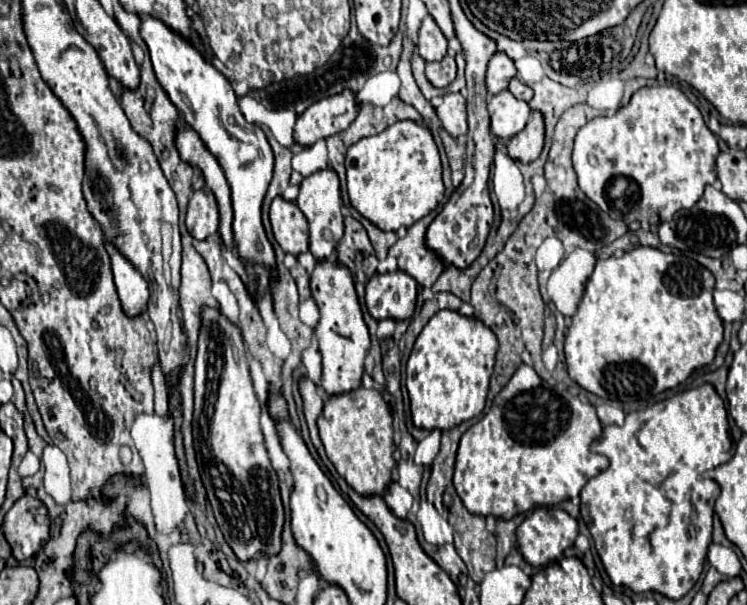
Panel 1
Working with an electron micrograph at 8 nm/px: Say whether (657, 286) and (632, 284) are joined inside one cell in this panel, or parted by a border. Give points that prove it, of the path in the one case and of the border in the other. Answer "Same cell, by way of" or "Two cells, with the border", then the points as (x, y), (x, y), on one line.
Same cell, by way of (644, 286)

